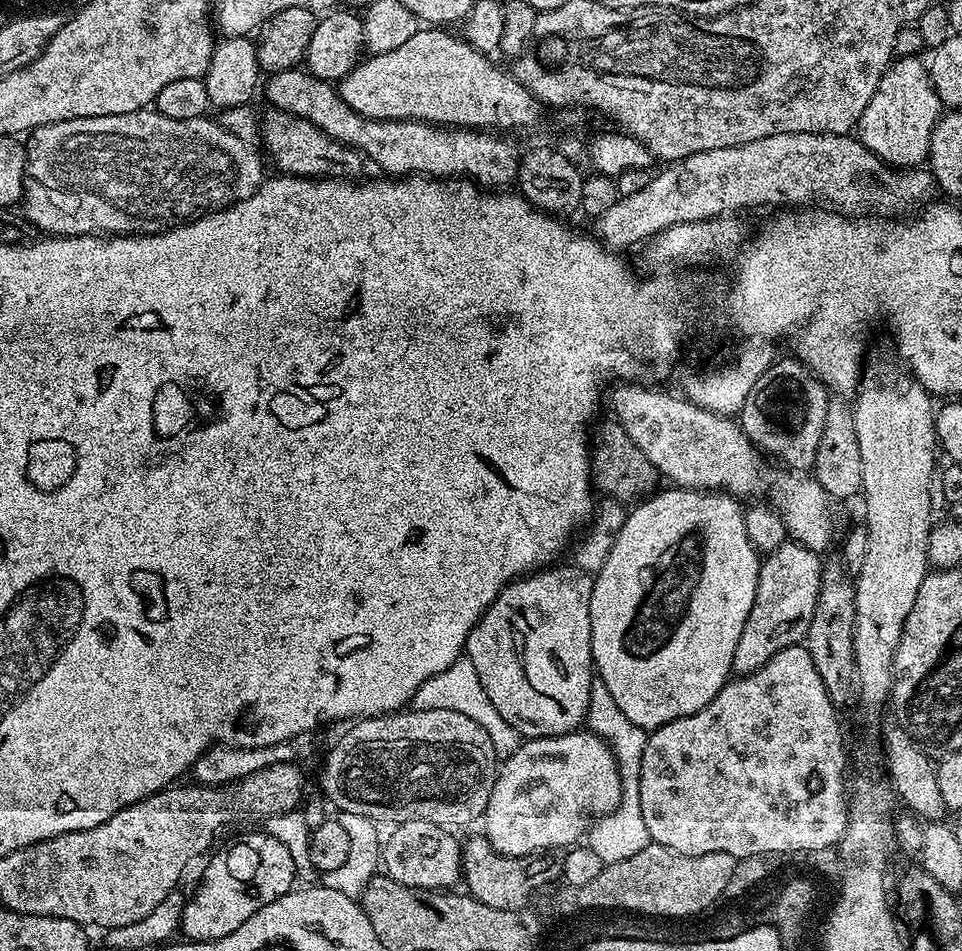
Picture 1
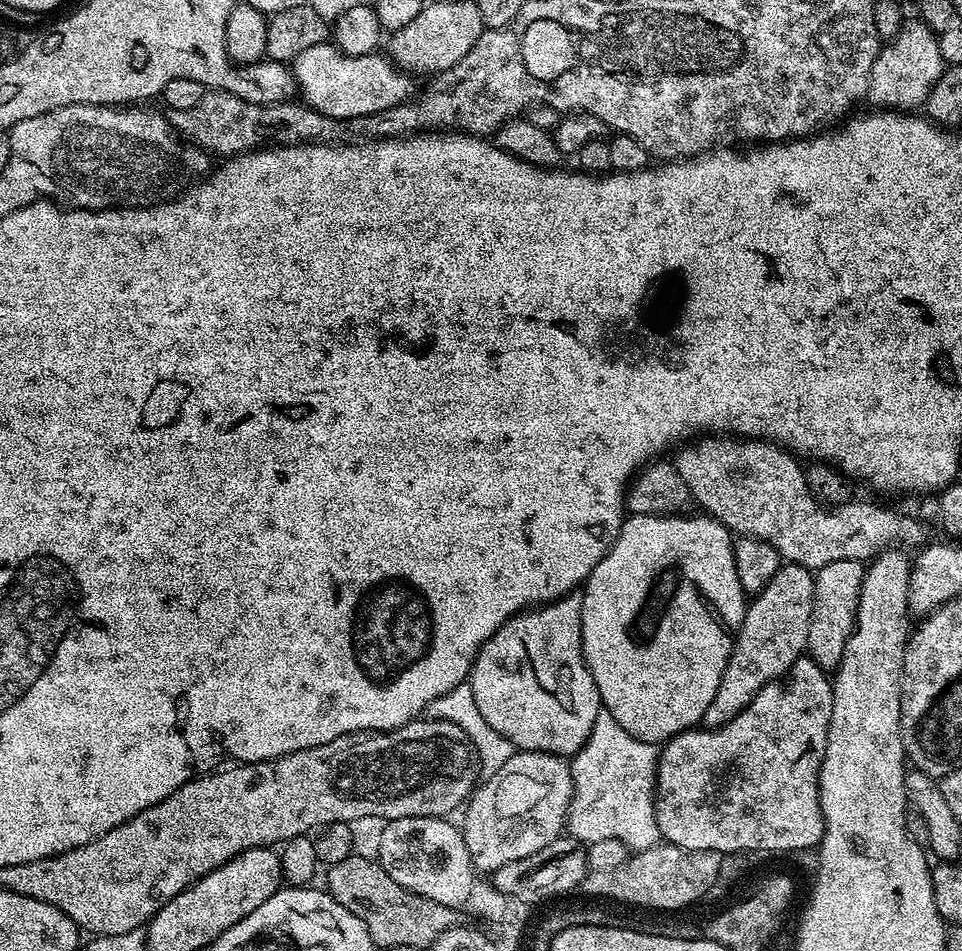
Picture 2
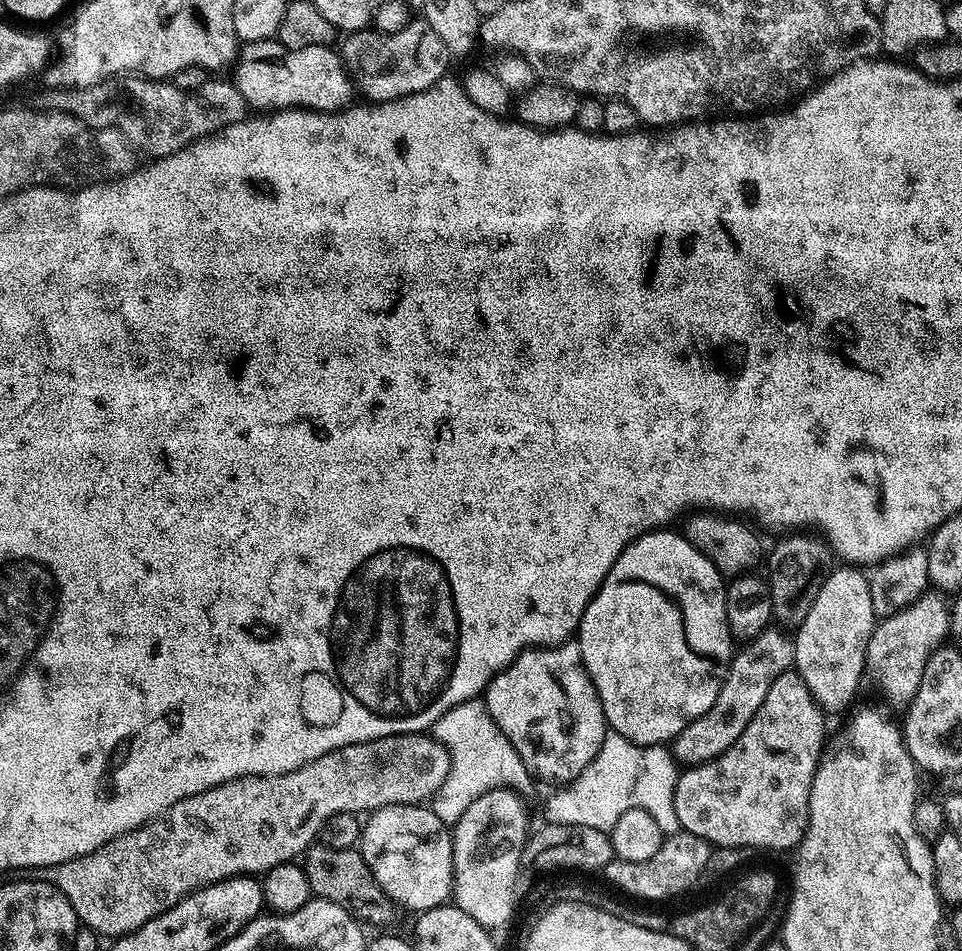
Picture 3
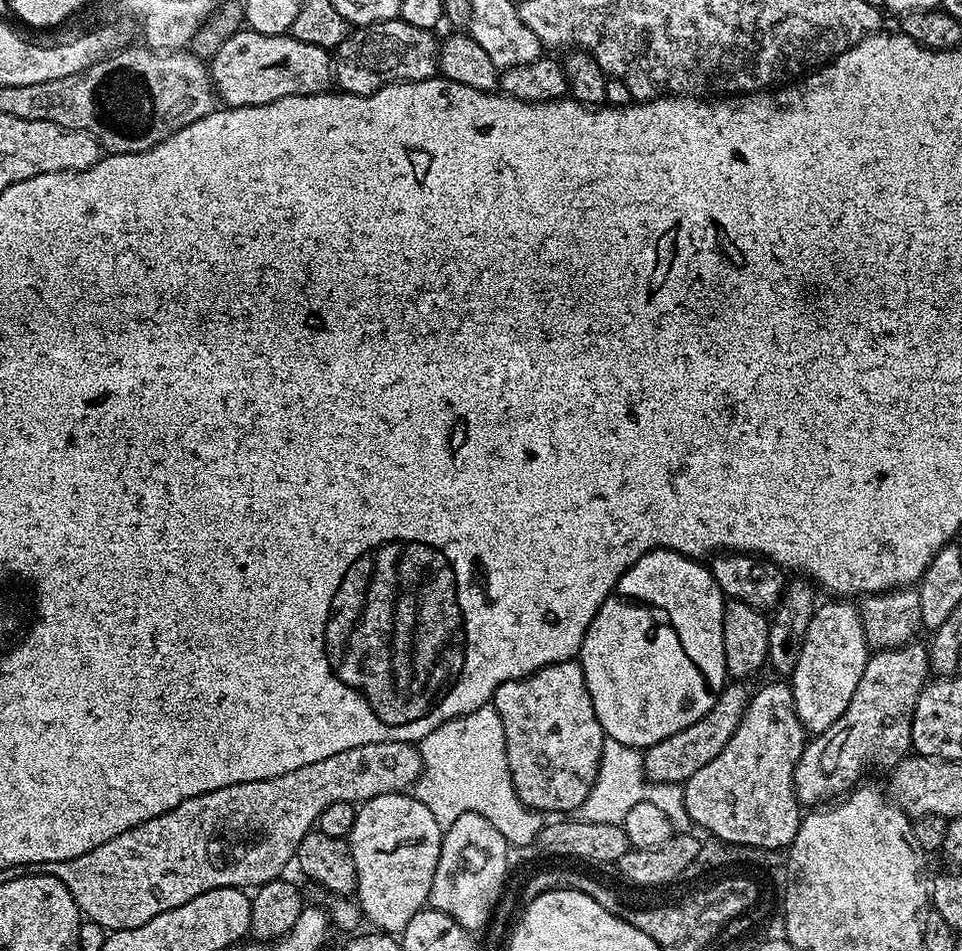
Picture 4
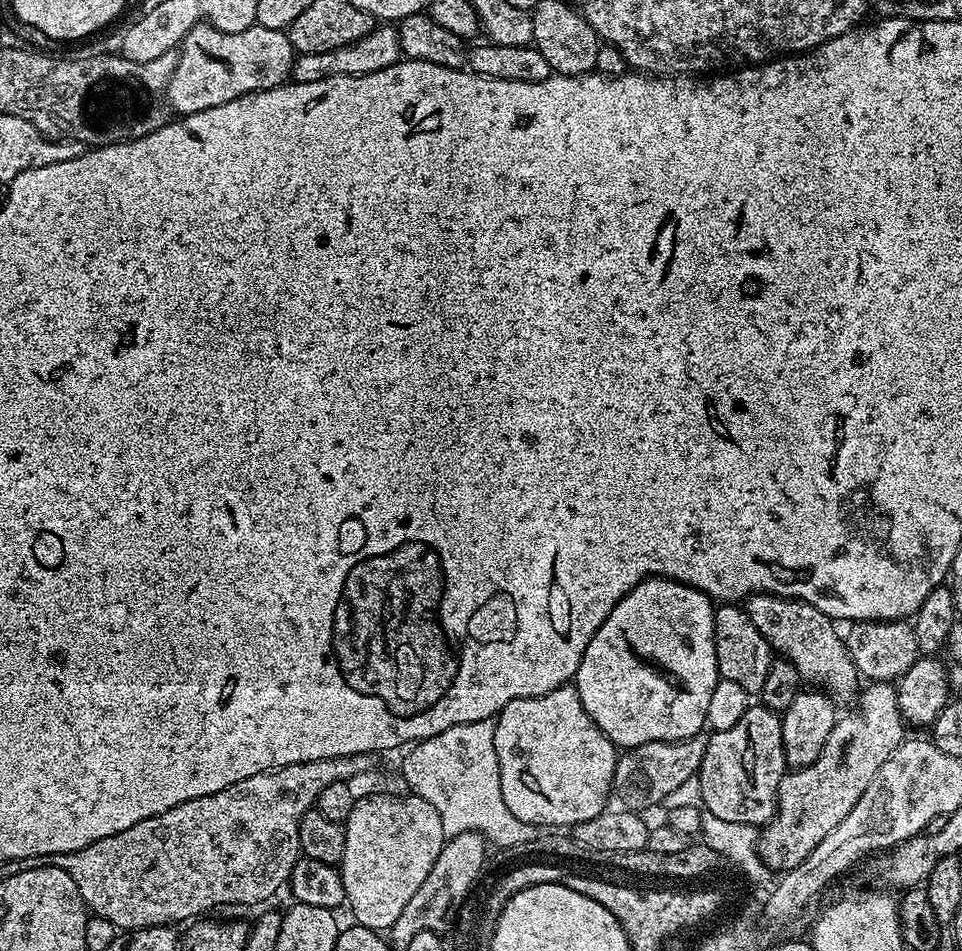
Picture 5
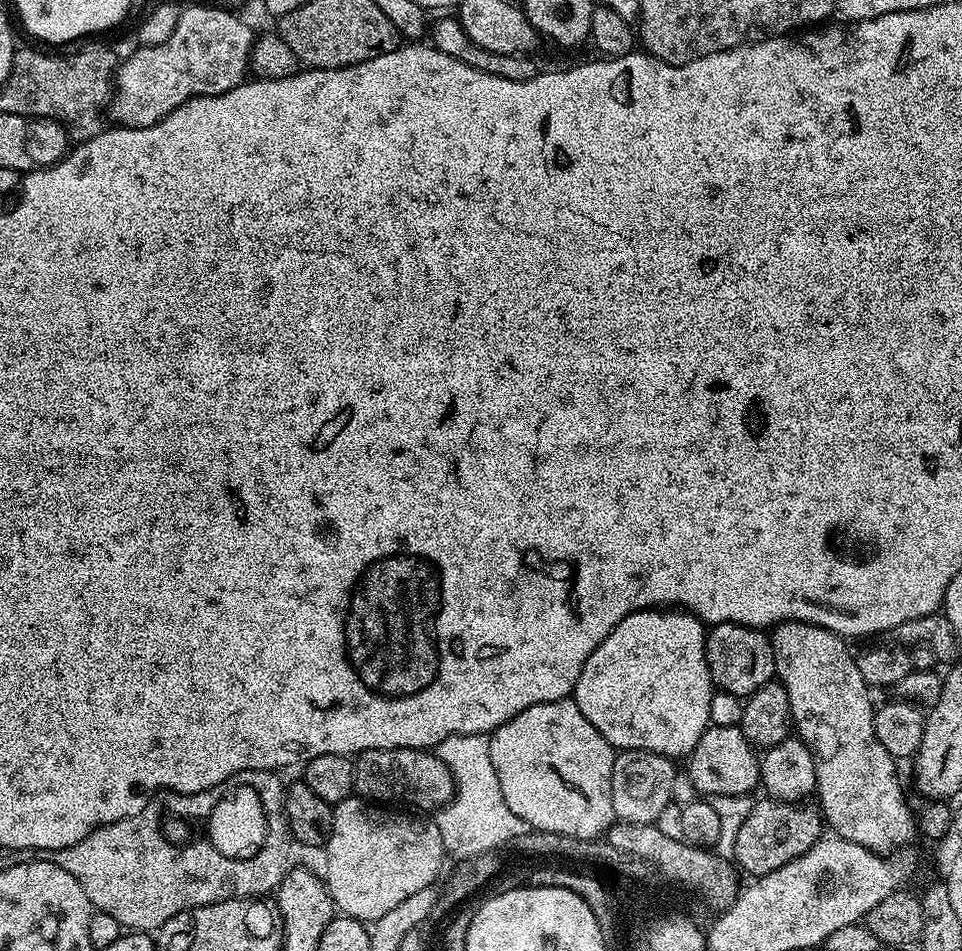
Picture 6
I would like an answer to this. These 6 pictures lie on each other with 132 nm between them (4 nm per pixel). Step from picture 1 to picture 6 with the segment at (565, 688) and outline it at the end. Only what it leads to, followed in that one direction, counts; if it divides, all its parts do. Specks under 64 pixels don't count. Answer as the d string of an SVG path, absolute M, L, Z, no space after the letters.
M575 699L551 700L541 704L532 704L526 710L522 710L522 714L510 718L510 722L498 726L496 731L488 736L488 741L490 742L490 762L494 762L494 774L498 774L498 786L502 786L502 798L506 802L506 806L510 806L510 810L514 814L518 814L518 818L522 818L522 822L528 824L529 829L572 835L574 838L584 840L598 840L607 833L613 824L617 823L614 814L614 798L610 798L610 778L614 770L617 749L613 748L611 742L589 722L586 714L582 714L582 710L578 710Z

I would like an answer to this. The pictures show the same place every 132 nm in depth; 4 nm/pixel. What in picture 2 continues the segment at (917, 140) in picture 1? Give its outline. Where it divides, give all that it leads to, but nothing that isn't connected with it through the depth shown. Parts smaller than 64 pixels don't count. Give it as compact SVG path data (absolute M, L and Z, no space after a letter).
M919 18L909 19L902 30L881 47L878 58L874 62L874 70L870 70L868 79L868 96L873 105L884 110L916 110L925 103L940 75L946 67L945 60L939 50L940 37Z

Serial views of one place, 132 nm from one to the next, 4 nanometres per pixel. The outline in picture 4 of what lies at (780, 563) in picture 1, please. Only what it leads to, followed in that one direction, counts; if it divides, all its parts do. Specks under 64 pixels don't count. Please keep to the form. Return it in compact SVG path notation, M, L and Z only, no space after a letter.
M744 682L725 683L724 689L720 691L720 699L716 705L707 712L698 722L686 726L686 730L678 730L678 734L670 734L670 738L662 738L654 746L650 746L644 752L644 773L648 775L649 781L654 784L679 784L684 785L706 762L714 762L722 750L726 750L726 742L734 738L734 730L742 722L744 712L748 709L750 699L749 685Z

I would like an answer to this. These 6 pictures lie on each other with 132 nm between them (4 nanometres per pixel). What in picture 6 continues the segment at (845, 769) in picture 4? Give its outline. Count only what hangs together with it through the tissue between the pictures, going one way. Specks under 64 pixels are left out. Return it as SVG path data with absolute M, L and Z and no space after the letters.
M764 796L748 812L734 836L731 857L745 875L755 878L780 869L800 857L824 834L823 815L810 804L795 804Z

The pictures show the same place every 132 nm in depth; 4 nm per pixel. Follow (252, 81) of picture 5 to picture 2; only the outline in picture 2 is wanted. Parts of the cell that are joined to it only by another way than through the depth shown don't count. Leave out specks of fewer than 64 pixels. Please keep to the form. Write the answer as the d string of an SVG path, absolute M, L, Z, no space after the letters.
M332 42L302 50L302 54L291 61L290 67L303 103L339 120L378 114L378 110L390 110L390 106L405 103L414 92L413 77L397 68L387 55L371 52L348 56Z

